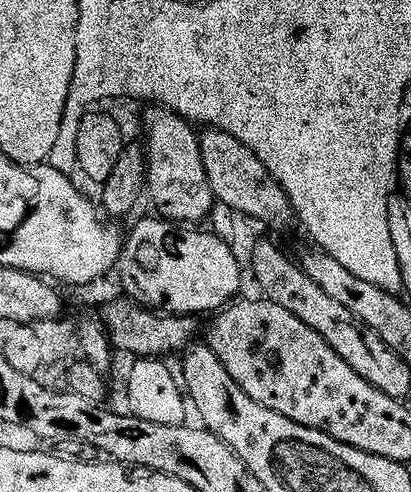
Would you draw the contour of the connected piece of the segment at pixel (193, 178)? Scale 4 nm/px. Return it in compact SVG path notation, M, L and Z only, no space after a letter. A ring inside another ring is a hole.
M151 105L146 110L143 115L143 123L147 126L146 194L151 194L151 203L155 207L175 207L170 215L172 220L194 224L194 219L203 219L210 213L213 204L209 177L199 148L199 135L192 124L168 107Z

